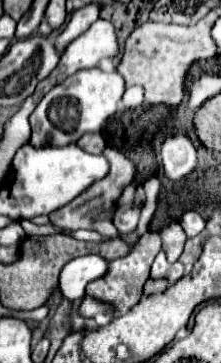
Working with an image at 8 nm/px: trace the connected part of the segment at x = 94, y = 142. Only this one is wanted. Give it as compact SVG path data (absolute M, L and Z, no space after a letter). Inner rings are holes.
M85 133L85 135L77 141L77 145L79 145L83 151L87 151L87 153L99 155L99 153L103 153L103 149L105 149L105 139L103 139L101 133Z

